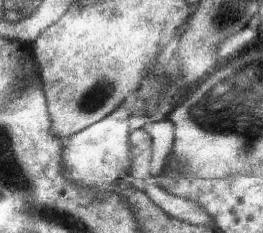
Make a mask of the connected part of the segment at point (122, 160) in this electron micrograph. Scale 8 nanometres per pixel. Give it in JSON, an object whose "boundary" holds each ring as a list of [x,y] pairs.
{"boundary":[[[130,103],[122,104],[109,116],[88,126],[84,131],[66,138],[69,142],[66,145],[63,144],[63,162],[66,164],[64,172],[70,174],[70,178],[74,176],[76,180],[94,184],[100,190],[108,190],[110,182],[118,178],[127,178],[126,168],[129,168],[132,160],[132,156],[129,156],[128,118],[130,116],[127,114],[130,108],[132,108]]]}

